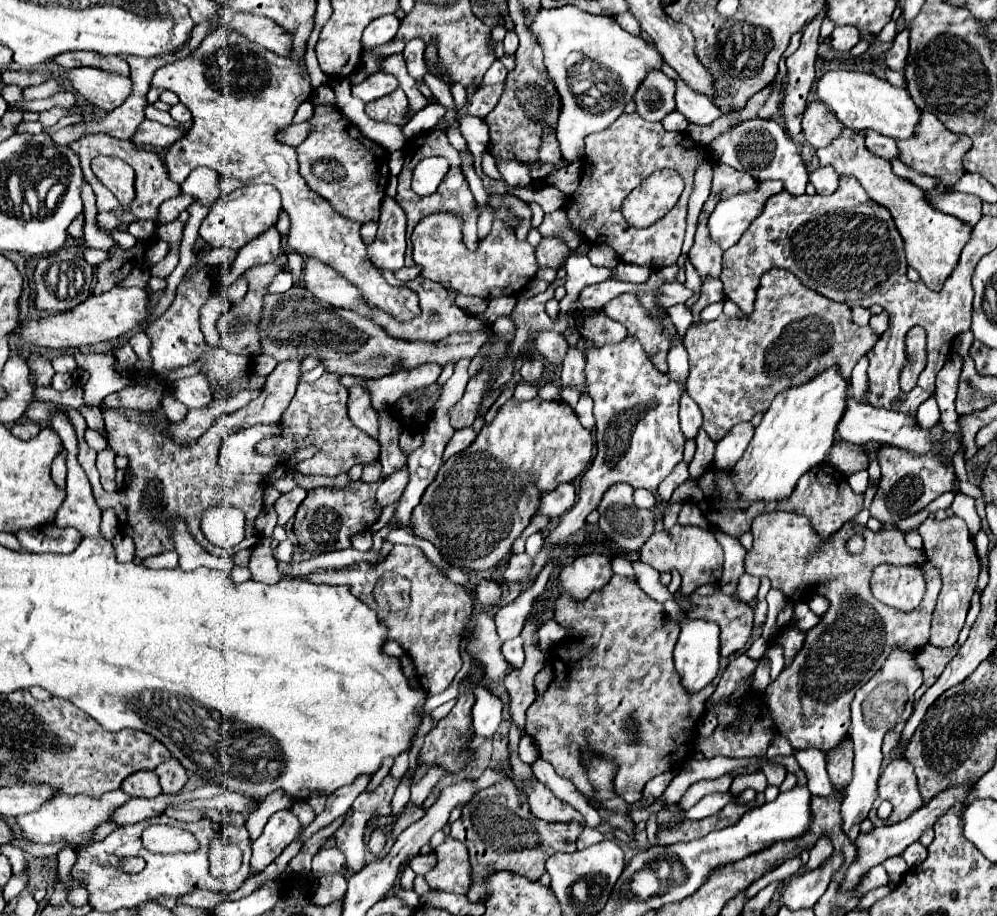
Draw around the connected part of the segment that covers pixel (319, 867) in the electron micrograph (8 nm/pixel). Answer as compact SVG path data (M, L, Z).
M323 848L313 858L313 870L311 870L311 874L313 876L323 876L323 874L341 872L343 868L345 868L343 852L339 852L339 848Z

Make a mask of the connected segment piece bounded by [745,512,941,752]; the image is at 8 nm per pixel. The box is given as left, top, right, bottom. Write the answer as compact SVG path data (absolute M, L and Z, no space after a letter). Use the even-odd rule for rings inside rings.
M791 512L757 516L751 532L753 548L745 556L747 574L759 578L767 576L771 586L783 590L786 597L793 594L793 590L805 586L805 590L823 594L831 602L831 608L823 614L823 620L807 632L803 648L795 660L763 694L763 702L771 712L775 728L791 742L793 750L817 748L827 752L847 736L849 704L857 688L883 666L887 652L895 646L917 652L927 644L931 614L941 590L939 572L935 572L935 568L925 570L925 582L929 588L921 604L911 612L899 612L897 608L889 608L873 598L869 580L873 568L879 564L905 562L917 566L927 562L923 550L913 550L905 544L903 532L887 530L875 534L869 528L847 522L835 536L819 540L819 536L811 532L807 518ZM853 534L861 534L865 538L865 548L859 554L851 554L847 550L847 540ZM833 654L835 662L825 664L823 658Z

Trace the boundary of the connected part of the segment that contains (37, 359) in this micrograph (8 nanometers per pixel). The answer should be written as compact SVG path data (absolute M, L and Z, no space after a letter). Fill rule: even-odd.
M31 356L29 364L33 366L33 372L35 372L35 386L47 386L47 384L51 384L51 378L55 374L51 362L47 362L41 356Z

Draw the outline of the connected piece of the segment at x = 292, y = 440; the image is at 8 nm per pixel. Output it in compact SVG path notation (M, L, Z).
M325 372L319 380L307 384L301 382L297 394L293 396L287 412L283 414L283 436L275 440L263 440L259 450L273 456L293 456L295 452L317 446L319 452L305 462L299 462L295 468L303 474L321 474L321 476L339 476L349 472L355 464L375 462L381 454L379 440L371 438L363 430L355 428L347 416L347 388L339 384L339 376Z

